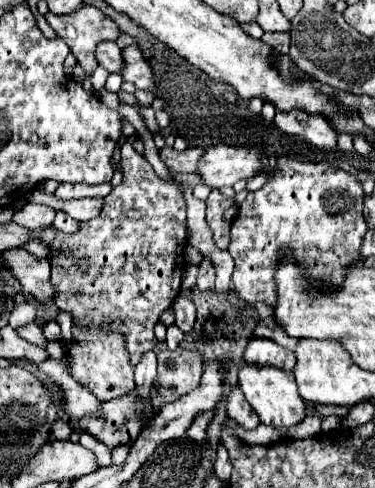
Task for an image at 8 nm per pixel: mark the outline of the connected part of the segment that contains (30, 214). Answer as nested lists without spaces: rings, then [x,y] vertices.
[[[25,204],[23,208],[17,208],[13,214],[13,222],[25,228],[41,228],[51,224],[55,218],[55,210],[51,206],[43,206],[43,204]]]

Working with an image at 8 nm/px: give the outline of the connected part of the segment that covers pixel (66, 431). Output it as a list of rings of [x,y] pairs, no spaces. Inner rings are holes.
[[[57,420],[51,432],[53,432],[53,438],[69,438],[73,434],[73,428],[69,426],[67,420]]]

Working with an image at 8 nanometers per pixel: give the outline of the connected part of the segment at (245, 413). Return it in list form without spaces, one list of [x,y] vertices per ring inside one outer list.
[[[235,384],[227,396],[227,416],[241,424],[245,430],[259,426],[259,416],[255,416],[255,410],[247,404],[241,388]]]

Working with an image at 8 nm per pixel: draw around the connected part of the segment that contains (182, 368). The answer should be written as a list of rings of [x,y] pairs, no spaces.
[[[181,348],[165,350],[157,354],[157,362],[159,362],[159,372],[155,386],[151,390],[151,402],[155,404],[155,408],[173,402],[179,396],[199,386],[203,374],[199,352]]]

